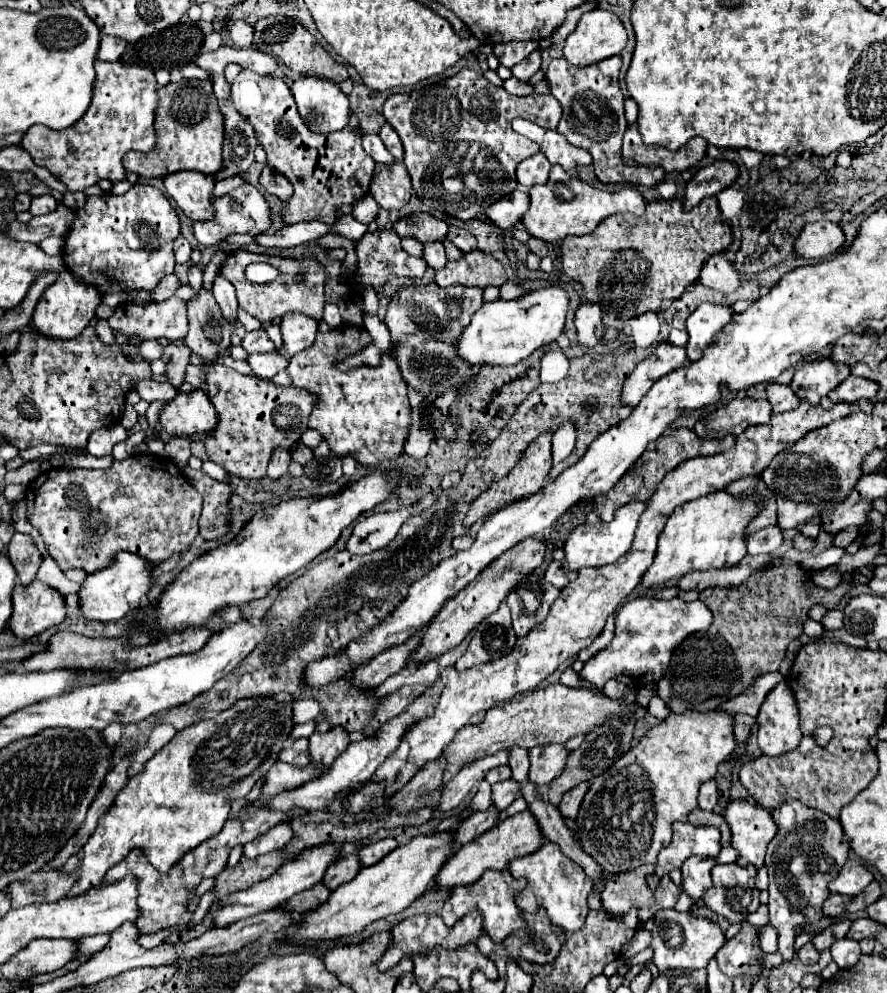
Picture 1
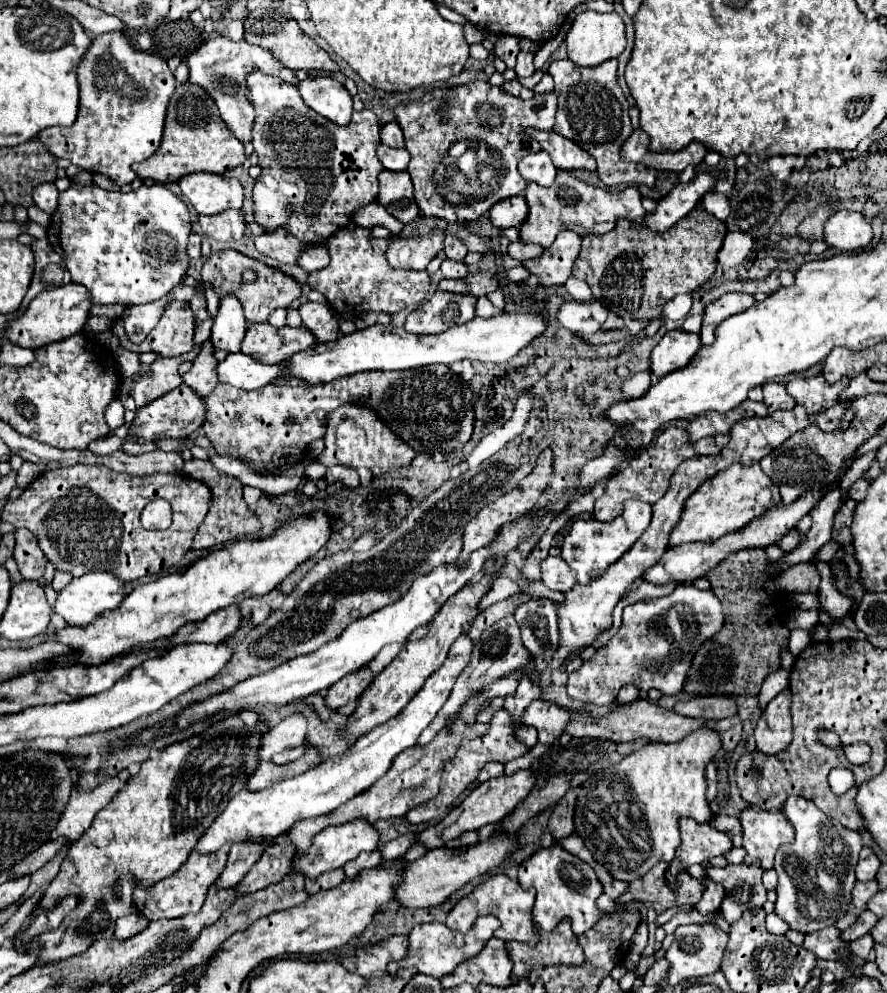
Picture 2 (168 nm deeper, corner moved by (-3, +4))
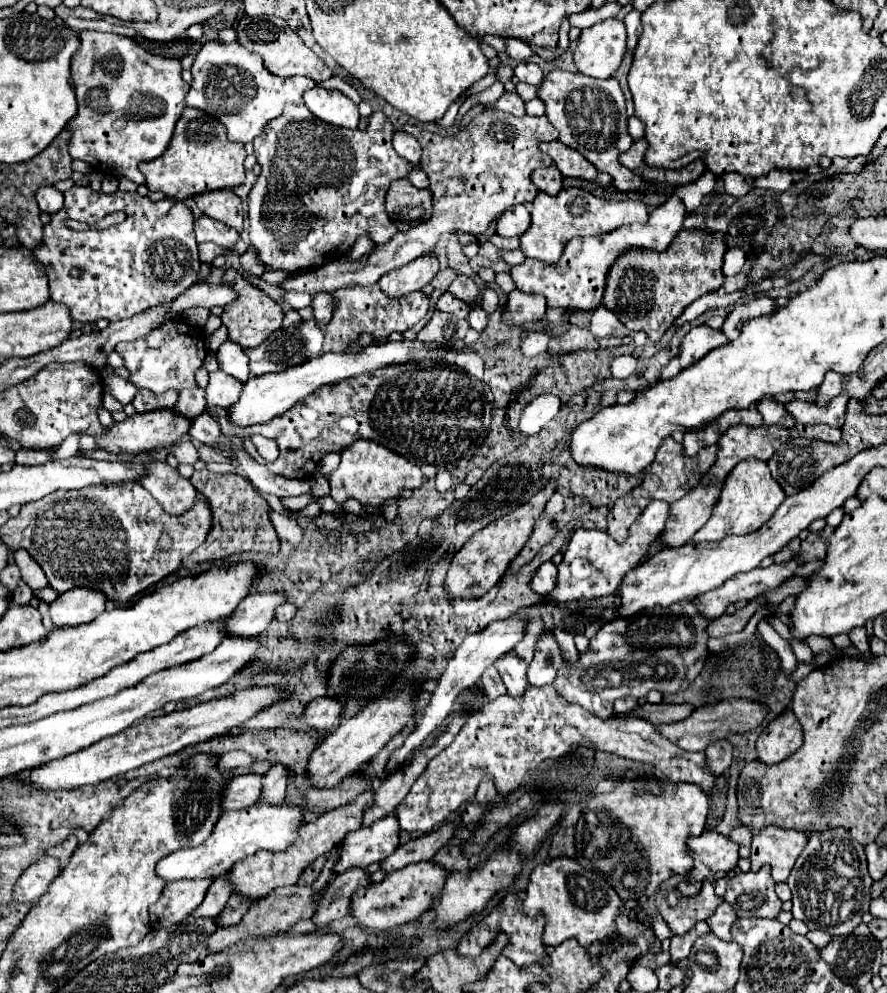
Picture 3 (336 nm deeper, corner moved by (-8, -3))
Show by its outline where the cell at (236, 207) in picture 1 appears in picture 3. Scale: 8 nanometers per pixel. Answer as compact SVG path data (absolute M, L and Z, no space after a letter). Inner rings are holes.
M199 217L195 221L195 235L197 235L197 243L215 243L223 249L233 249L235 243L239 241L239 233L219 221L213 221L211 217Z

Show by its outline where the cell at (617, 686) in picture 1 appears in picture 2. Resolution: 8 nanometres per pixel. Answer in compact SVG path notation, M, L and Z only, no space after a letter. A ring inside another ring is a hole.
M624 686L616 696L616 704L628 704L628 702L632 702L636 698L638 698L638 690L634 686Z

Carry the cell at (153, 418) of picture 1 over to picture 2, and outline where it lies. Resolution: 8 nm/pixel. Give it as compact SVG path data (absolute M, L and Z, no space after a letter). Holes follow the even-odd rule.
M196 346L190 354L182 354L182 358L156 358L148 372L136 382L132 390L132 398L138 408L146 406L148 402L172 392L176 386L182 384L182 378L178 374L178 364L194 358L200 352L200 346Z

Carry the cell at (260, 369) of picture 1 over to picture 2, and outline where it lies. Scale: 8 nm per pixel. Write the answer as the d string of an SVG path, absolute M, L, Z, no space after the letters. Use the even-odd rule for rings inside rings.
M228 354L222 362L216 364L216 374L218 382L230 384L234 388L244 388L244 390L256 390L262 388L278 374L278 366L254 362L254 358L246 358L246 354Z

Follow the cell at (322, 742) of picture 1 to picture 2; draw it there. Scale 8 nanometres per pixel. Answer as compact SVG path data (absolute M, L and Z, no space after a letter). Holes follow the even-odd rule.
M310 746L306 748L304 756L300 756L296 762L290 762L286 766L276 766L274 762L260 760L254 774L248 778L246 790L256 792L256 790L262 790L266 786L272 786L274 782L282 782L286 778L298 776L298 774L306 772L312 764L318 764L318 758L314 758L314 750L310 750Z

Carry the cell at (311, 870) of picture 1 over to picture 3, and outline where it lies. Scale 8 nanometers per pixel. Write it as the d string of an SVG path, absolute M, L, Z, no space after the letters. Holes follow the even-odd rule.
M393 815L375 821L375 825L351 831L339 843L339 861L335 863L333 875L339 875L349 867L369 867L371 863L383 861L397 845L399 823Z

